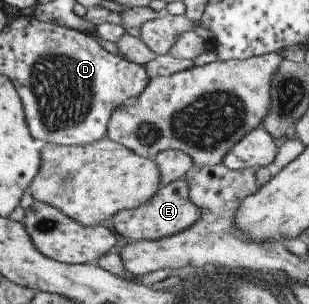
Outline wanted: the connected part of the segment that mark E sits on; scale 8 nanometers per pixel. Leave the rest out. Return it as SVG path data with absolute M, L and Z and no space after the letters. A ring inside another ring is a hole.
M184 178L161 185L158 191L143 204L130 210L121 210L114 213L107 224L114 233L119 233L129 242L156 240L179 233L192 226L198 220L200 214L199 208L189 201L185 187L186 181Z

